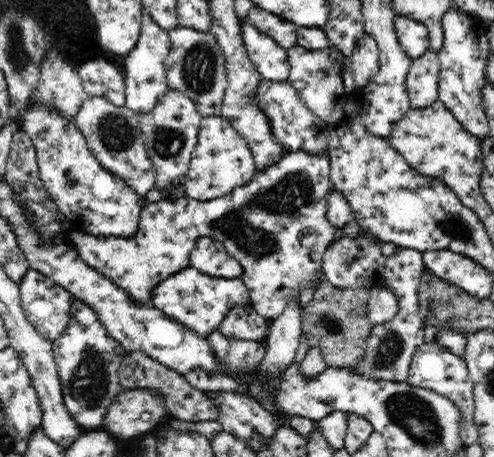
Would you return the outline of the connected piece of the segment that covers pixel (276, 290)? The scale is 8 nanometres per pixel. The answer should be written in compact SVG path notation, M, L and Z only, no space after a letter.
M304 151L288 152L273 167L257 171L257 175L252 177L245 187L238 187L223 197L211 201L197 201L184 196L176 201L161 200L158 203L144 204L138 231L128 239L113 235L99 237L81 230L68 232L67 238L75 244L80 258L88 266L121 287L131 301L136 305L153 307L152 289L164 279L190 267L191 251L198 238L212 237L222 242L230 255L243 266L244 274L240 278L250 292L250 303L255 312L272 320L284 311L287 303L299 297L299 291L306 289L322 268L324 252L333 241L336 230L327 218L326 198L333 189L328 152L322 155L311 155Z

